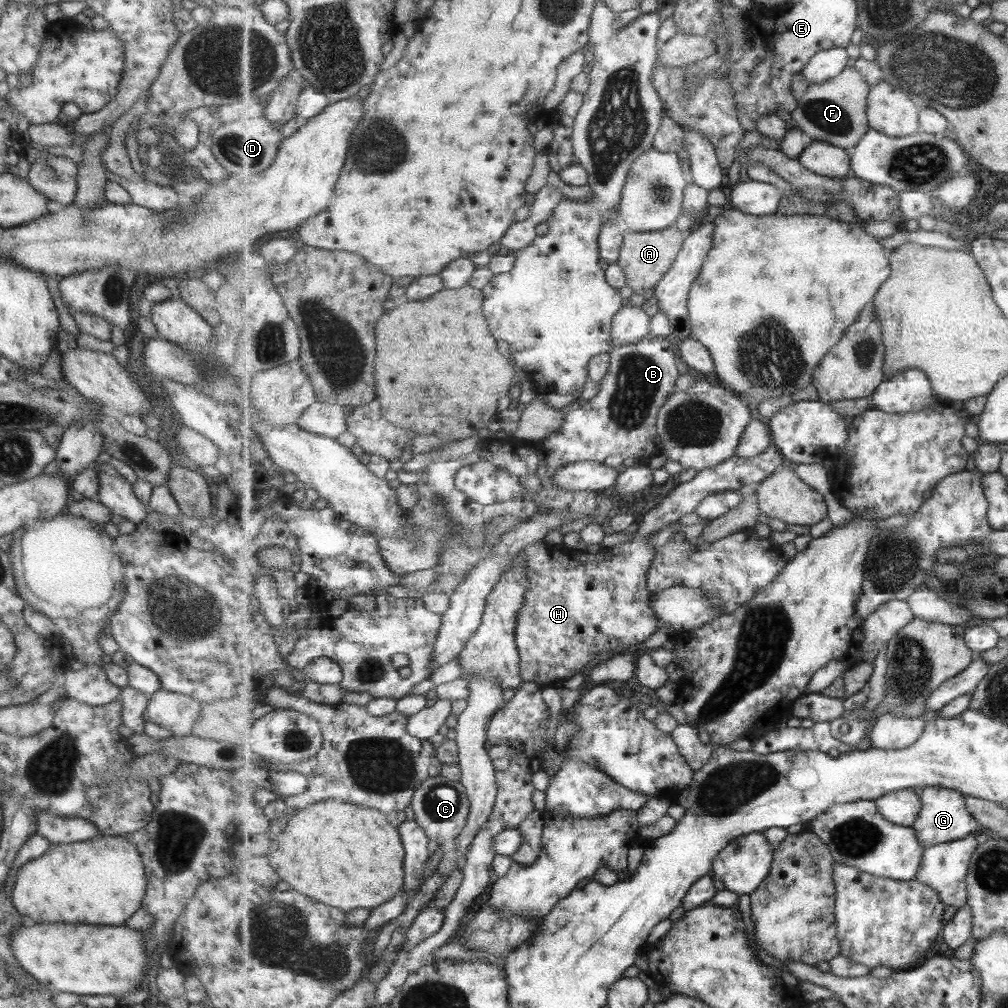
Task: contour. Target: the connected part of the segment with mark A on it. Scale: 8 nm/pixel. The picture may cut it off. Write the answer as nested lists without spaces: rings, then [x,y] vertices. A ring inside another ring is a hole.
[[[675,226],[657,232],[641,233],[630,230],[625,232],[624,245],[618,263],[625,270],[628,286],[634,293],[642,293],[647,288],[654,288],[663,280],[663,277],[672,269],[687,237],[687,232]]]

